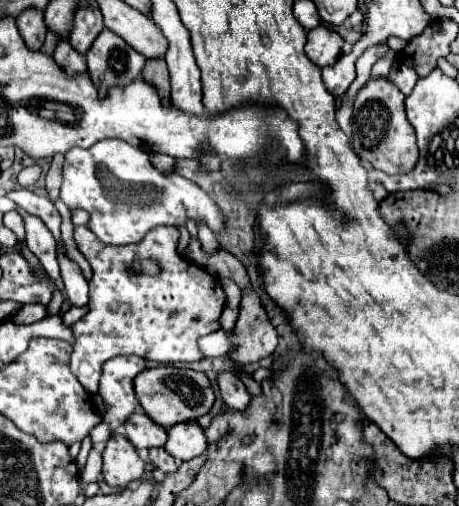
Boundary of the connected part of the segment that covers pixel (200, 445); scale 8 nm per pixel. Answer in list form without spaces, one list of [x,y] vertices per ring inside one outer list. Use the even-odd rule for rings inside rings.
[[[185,421],[167,427],[165,451],[181,461],[203,455],[207,451],[207,439],[203,429],[197,425],[197,421]]]

